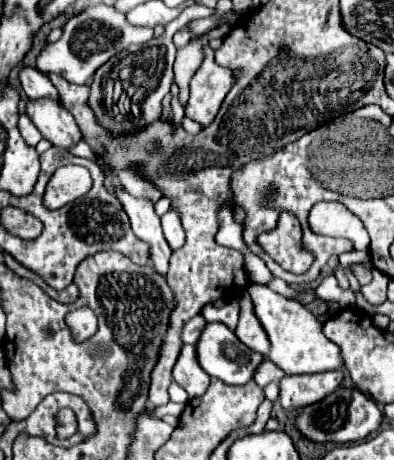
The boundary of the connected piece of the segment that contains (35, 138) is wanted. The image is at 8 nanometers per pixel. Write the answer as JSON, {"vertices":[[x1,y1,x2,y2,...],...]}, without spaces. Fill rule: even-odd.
{"vertices":[[20,114,18,128,20,128,20,132,22,132,22,138,24,138,26,142,30,142,30,146,36,146,36,144,42,140,40,130,32,124,32,120,30,120,26,114]]}

